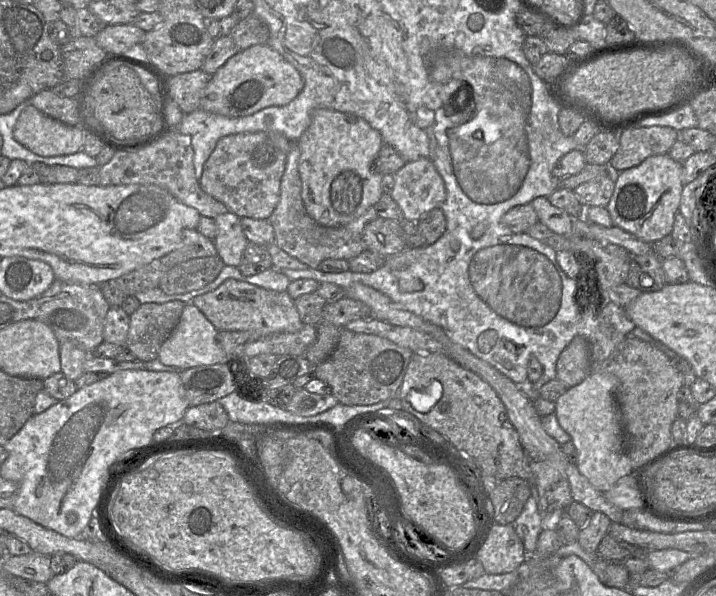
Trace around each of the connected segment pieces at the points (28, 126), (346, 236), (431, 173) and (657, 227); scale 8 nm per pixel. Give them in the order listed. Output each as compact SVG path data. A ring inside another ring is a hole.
M28 105L13 129L21 145L40 156L60 156L83 150L85 133L79 126L68 126Z
M298 141L292 142L287 155L285 170L281 178L280 198L274 211L268 218L273 226L275 243L291 257L318 269L326 259L350 259L365 250L363 231L367 223L378 217L375 206L368 208L352 222L341 226L325 226L314 220L306 211L301 196L301 179L299 175L300 148Z
M428 158L407 161L394 175L394 186L389 193L399 205L403 220L418 219L446 199L444 181Z
M667 153L649 156L637 166L613 172L615 188L606 206L613 225L648 243L670 234L683 189L682 166Z

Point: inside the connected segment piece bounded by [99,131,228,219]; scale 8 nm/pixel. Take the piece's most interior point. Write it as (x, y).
(169, 163)

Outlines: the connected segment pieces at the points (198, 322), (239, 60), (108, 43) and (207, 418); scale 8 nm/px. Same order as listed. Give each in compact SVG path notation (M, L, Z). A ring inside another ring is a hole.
M186 303L176 328L162 344L157 359L164 365L180 370L225 363L228 357L217 343L217 333L218 330L195 305Z
M266 44L253 45L230 57L210 78L200 109L226 117L252 115L270 106L283 106L303 89L304 78L279 52Z
M133 23L106 25L95 40L106 53L121 54L133 45L141 44L145 33Z
M219 401L189 406L183 417L183 423L211 432L221 431L229 421L228 415Z

